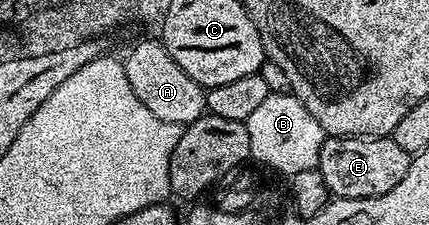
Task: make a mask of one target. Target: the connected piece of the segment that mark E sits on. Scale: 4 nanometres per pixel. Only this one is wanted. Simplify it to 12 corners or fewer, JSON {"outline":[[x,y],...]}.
{"outline":[[326,136],[316,169],[333,197],[387,195],[411,154],[387,137]]}

